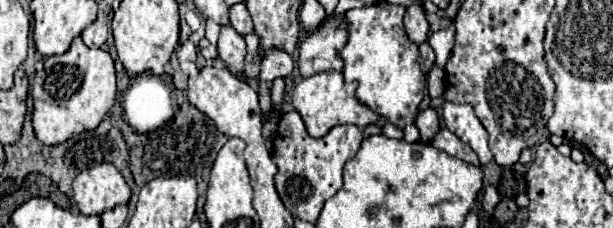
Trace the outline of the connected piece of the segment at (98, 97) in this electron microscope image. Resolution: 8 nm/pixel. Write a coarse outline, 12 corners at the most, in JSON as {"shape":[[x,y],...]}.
{"shape":[[77,36],[33,84],[43,144],[95,130],[115,104],[109,52]]}

